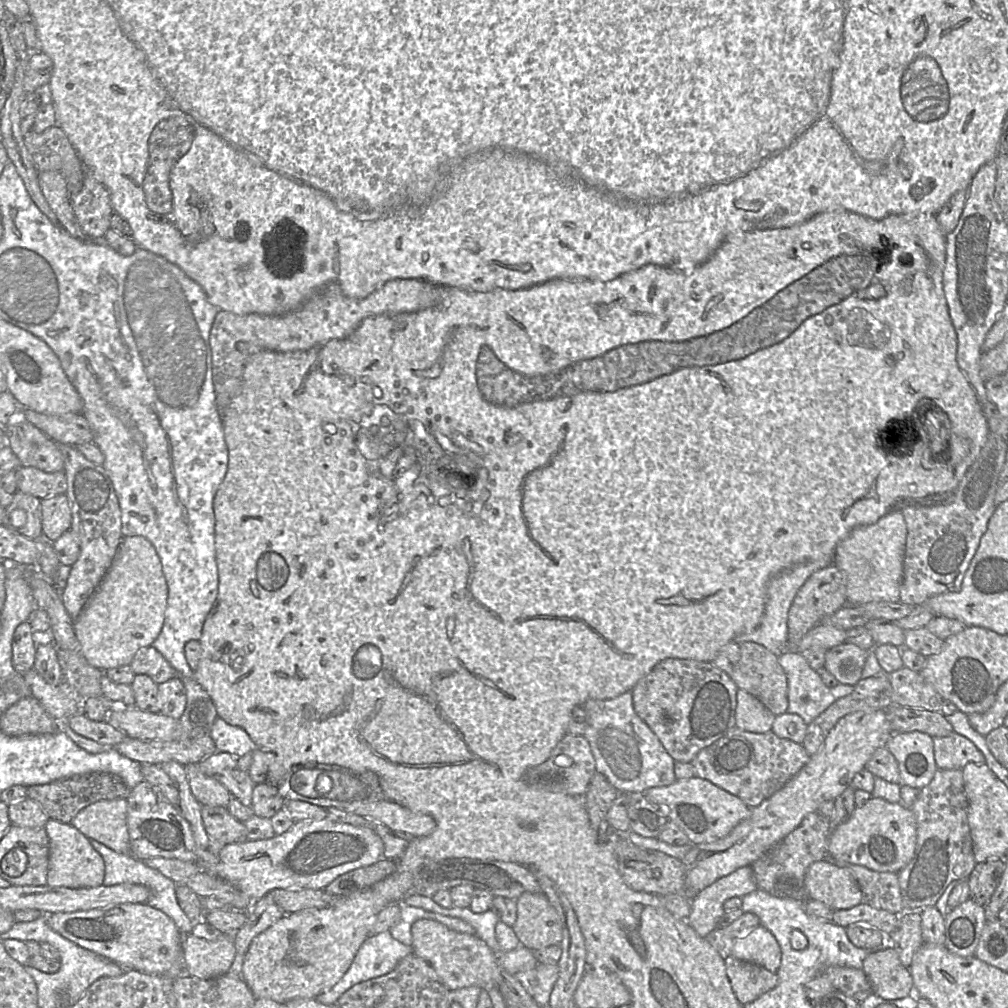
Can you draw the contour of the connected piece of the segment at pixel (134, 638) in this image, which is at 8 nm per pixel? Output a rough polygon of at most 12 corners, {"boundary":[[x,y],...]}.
{"boundary":[[123,537],[74,620],[102,671],[161,632],[167,582],[153,545]]}

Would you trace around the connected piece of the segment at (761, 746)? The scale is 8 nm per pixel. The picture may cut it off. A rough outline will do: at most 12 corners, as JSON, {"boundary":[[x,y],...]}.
{"boundary":[[734,727],[691,763],[752,809],[809,759],[772,731]]}

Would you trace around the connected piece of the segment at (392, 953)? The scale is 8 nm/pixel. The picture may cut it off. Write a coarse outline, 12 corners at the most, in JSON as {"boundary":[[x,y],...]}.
{"boundary":[[389,930],[371,934],[344,976],[315,999],[326,1005],[352,986],[388,974],[412,946]]}

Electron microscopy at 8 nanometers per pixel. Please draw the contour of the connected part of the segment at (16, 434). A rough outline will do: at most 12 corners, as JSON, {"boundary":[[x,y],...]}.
{"boundary":[[7,424],[22,467],[64,469],[56,442],[32,424]]}

